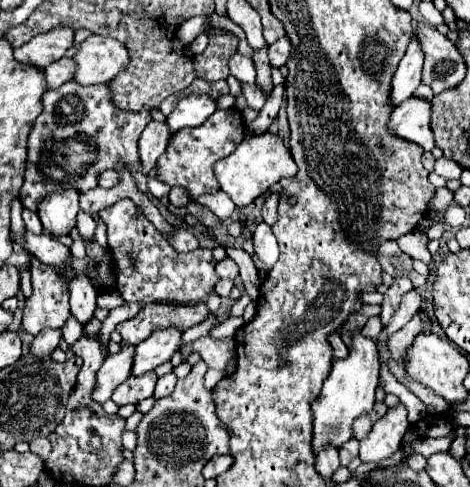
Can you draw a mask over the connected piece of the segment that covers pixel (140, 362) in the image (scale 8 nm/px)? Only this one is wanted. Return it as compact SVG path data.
M168 327L152 333L146 341L136 345L136 357L134 357L134 367L132 375L142 375L158 365L166 363L172 359L176 351L182 347L182 331Z

